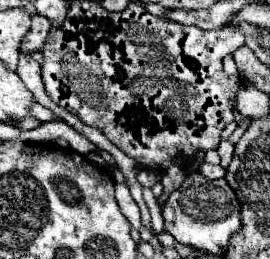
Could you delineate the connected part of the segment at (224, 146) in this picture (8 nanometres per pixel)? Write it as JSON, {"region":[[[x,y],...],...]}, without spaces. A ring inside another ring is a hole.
{"region":[[[229,140],[221,142],[221,146],[217,148],[217,152],[219,152],[219,156],[221,156],[221,166],[227,170],[229,162],[231,162],[231,158],[233,158],[233,146],[231,146],[231,142],[229,142]]]}

